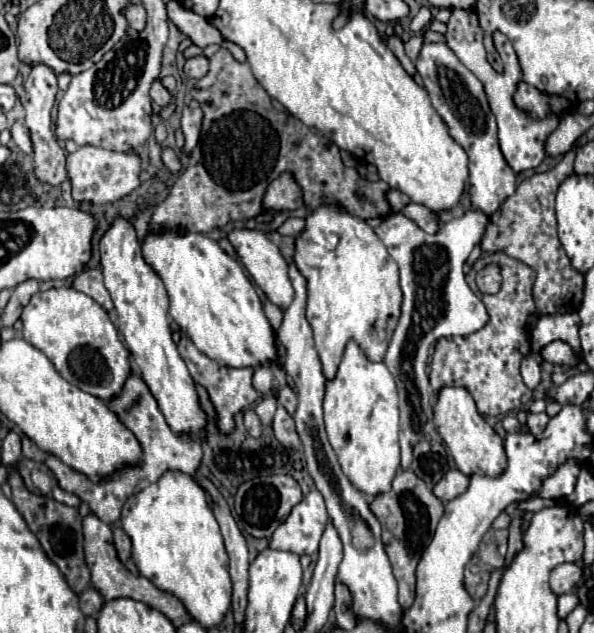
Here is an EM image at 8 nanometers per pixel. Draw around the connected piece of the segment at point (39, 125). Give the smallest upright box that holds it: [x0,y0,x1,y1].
[25,65,67,185]

